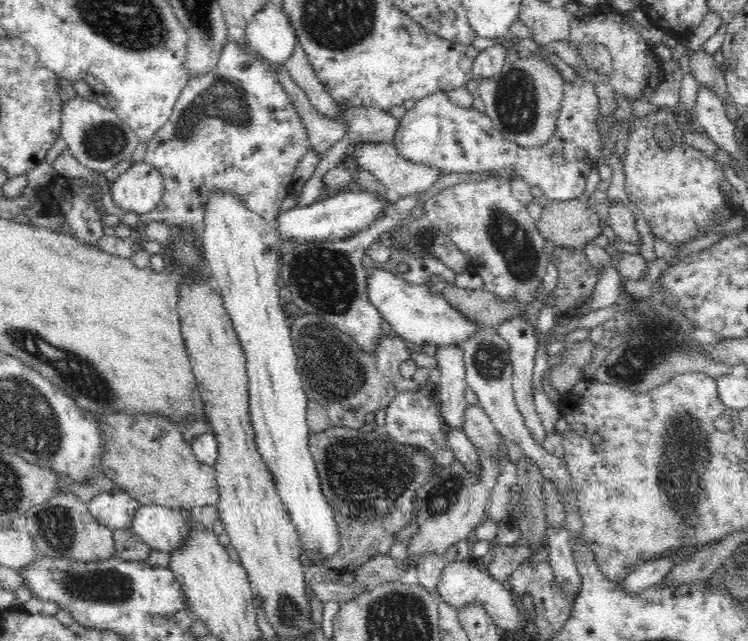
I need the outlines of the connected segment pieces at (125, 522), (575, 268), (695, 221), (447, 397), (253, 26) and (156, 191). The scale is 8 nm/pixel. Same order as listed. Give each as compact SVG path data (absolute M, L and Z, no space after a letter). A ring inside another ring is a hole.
M124 491L91 495L87 504L90 514L101 526L110 529L130 529L134 514L143 505Z
M555 247L552 253L553 264L558 271L558 284L555 288L555 313L571 312L590 297L600 273L596 271L582 248Z
M665 107L663 111L635 119L630 128L630 142L626 146L625 158L622 161L625 174L624 188L629 200L642 210L652 234L657 238L663 238L673 247L684 246L690 240L705 236L715 225L712 212L722 208L724 204L732 204L720 190L720 184L727 180L721 169L722 165L682 140L688 131L676 122L677 114L673 108ZM664 138L668 138L666 146L662 146Z
M438 346L436 349L436 368L440 371L441 382L438 386L438 396L440 397L440 410L442 418L445 420L447 428L462 428L464 424L464 414L469 404L465 397L467 382L465 379L465 362L463 349L460 346Z
M276 1L267 3L249 20L244 34L254 51L276 65L284 65L292 57L298 42L294 28Z
M146 161L134 163L115 181L110 183L112 201L126 212L135 212L139 216L157 207L164 194L164 181L161 172Z

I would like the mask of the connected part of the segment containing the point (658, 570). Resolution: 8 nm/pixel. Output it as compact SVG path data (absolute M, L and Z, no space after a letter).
M664 555L663 557L658 557L657 559L646 561L640 566L636 566L620 582L620 585L629 594L640 594L640 592L644 592L647 588L664 582L666 574L672 568L674 568L674 557L672 555Z

